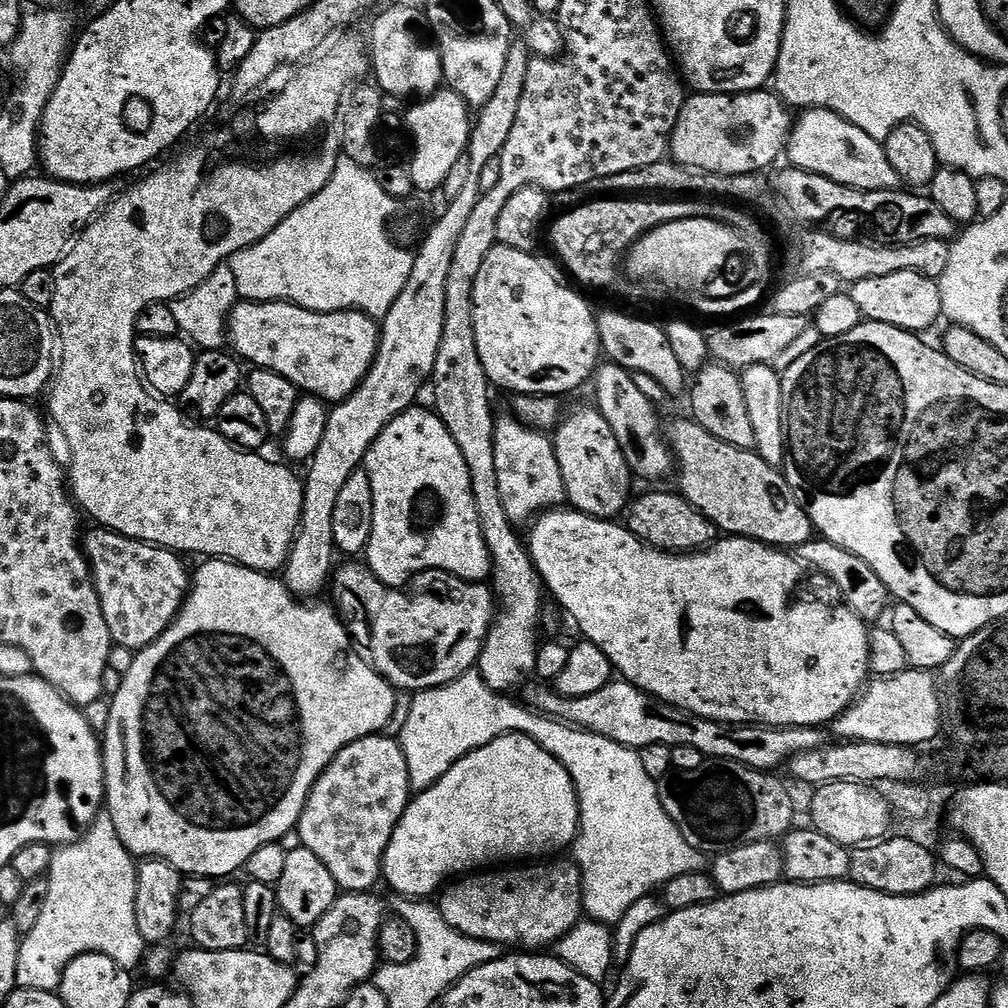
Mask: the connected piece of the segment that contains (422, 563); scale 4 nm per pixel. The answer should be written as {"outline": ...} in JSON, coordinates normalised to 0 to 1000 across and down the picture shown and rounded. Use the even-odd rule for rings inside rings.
{"outline":[[[417,404],[405,405],[383,422],[367,442],[359,461],[367,474],[367,486],[371,486],[371,526],[367,526],[363,545],[364,563],[380,579],[396,584],[416,567],[445,567],[459,577],[483,576],[489,568],[488,551],[474,518],[462,454],[458,454],[454,438],[446,435],[446,427],[442,427],[432,408],[424,409]]]}

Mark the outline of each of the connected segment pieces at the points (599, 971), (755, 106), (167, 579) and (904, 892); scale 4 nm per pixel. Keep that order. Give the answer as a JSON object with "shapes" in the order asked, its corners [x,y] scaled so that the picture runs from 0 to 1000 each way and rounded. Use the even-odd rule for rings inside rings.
{"shapes":[[[[475,666],[463,667],[450,677],[412,689],[394,686],[393,703],[387,708],[383,726],[396,733],[413,786],[422,786],[458,751],[481,742],[495,730],[525,730],[563,762],[575,793],[575,824],[566,838],[565,849],[575,862],[579,904],[592,915],[577,913],[571,917],[553,936],[552,946],[586,973],[598,975],[609,957],[608,924],[597,917],[612,918],[629,895],[658,882],[665,871],[699,860],[699,846],[685,839],[661,808],[652,775],[641,768],[632,743],[558,718],[529,706],[519,697],[511,698],[503,689],[486,685]]],[[[769,90],[696,91],[680,98],[667,130],[666,158],[708,173],[757,172],[780,151],[788,115]]],[[[96,523],[94,527],[82,533],[81,543],[87,554],[87,561],[91,563],[91,576],[97,585],[101,609],[111,630],[111,638],[132,645],[144,643],[146,639],[153,638],[175,616],[179,602],[187,592],[188,567],[183,564],[183,560],[179,557],[182,555],[167,544],[158,544],[156,540],[146,540],[128,532],[118,532],[106,524]]],[[[886,828],[860,839],[849,839],[844,842],[844,847],[844,876],[853,877],[856,881],[871,883],[880,889],[910,889],[930,876],[931,853],[927,845],[897,830]]]]}

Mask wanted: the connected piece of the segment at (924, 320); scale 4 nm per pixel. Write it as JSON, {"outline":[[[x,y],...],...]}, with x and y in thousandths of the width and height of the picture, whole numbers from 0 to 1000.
{"outline":[[[888,270],[878,272],[876,276],[855,276],[855,280],[844,283],[843,293],[857,317],[875,319],[879,323],[887,323],[900,329],[917,331],[935,313],[932,281],[910,270]]]}

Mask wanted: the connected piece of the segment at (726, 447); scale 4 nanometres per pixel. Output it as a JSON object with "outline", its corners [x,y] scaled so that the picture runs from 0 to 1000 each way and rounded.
{"outline":[[[686,415],[669,418],[667,426],[662,426],[661,436],[673,461],[673,472],[675,468],[674,487],[679,495],[684,496],[715,529],[739,532],[775,546],[793,545],[795,540],[807,535],[806,515],[802,512],[802,505],[796,499],[795,493],[782,479],[779,469],[763,462],[749,446],[724,442],[724,438],[708,435],[708,431],[701,429]]]}

